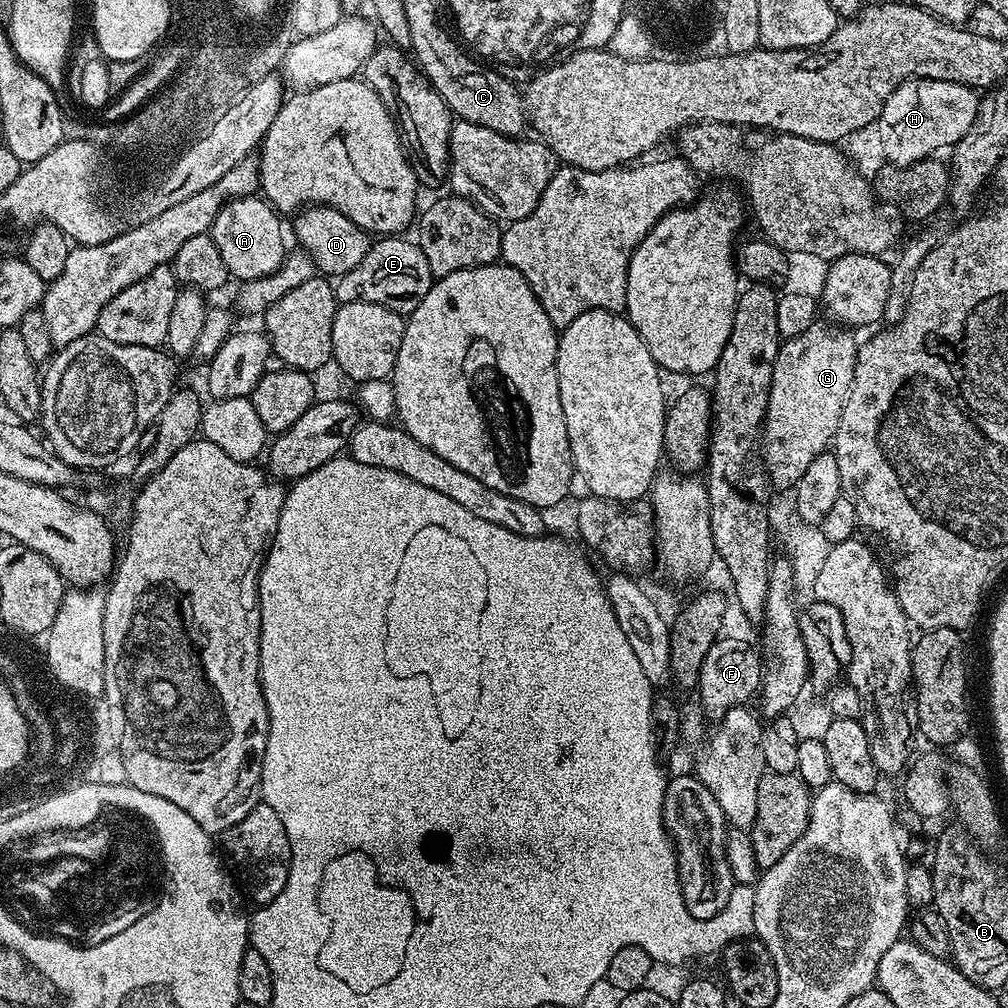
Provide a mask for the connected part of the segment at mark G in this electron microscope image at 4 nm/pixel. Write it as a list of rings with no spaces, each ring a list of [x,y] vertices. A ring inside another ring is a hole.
[[[817,322],[810,326],[810,330],[781,343],[774,362],[770,402],[766,406],[762,432],[762,464],[775,487],[776,484],[780,488],[788,489],[795,486],[802,474],[806,474],[806,466],[810,466],[810,462],[814,462],[814,458],[835,441],[838,422],[842,418],[842,406],[856,377],[854,366],[858,340],[851,335],[855,336],[843,327]]]

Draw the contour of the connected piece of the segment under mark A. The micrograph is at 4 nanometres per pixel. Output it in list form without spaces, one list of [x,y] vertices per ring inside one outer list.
[[[259,195],[237,196],[235,200],[222,205],[214,218],[210,235],[214,246],[218,246],[218,254],[222,254],[222,262],[226,262],[226,270],[233,281],[266,278],[266,274],[274,274],[278,266],[282,266],[286,255],[284,248],[284,232],[280,229],[281,217],[267,200]]]

